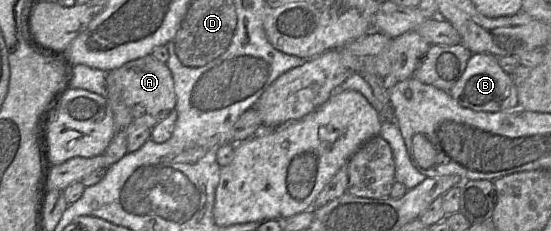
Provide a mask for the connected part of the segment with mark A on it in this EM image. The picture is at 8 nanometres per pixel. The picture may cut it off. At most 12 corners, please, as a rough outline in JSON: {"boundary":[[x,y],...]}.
{"boundary":[[152,54],[106,72],[134,119],[153,128],[176,106],[166,63]]}

